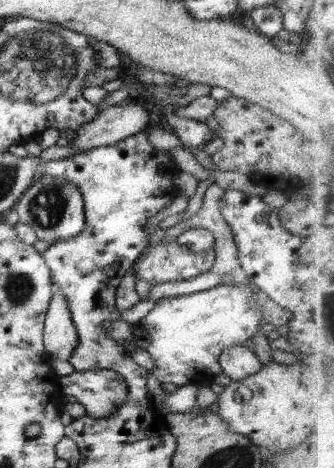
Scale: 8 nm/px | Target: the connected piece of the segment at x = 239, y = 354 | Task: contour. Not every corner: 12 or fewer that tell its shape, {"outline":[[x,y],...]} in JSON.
{"outline":[[226,348],[218,360],[223,373],[239,381],[263,365],[251,348]]}

